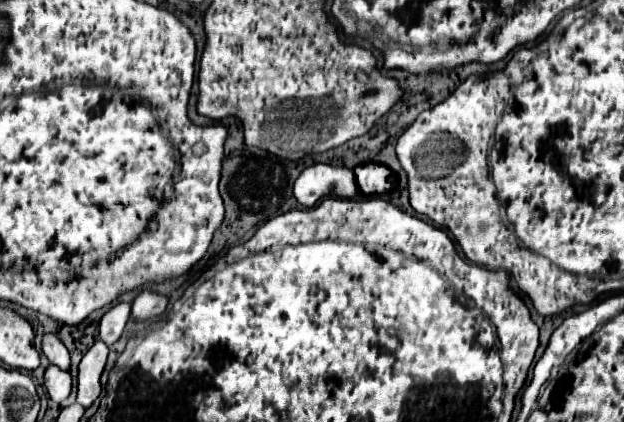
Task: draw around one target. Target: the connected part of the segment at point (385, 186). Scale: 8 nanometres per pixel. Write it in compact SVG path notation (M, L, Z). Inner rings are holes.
M361 164L355 168L355 176L363 194L387 194L397 186L397 174L383 164Z

